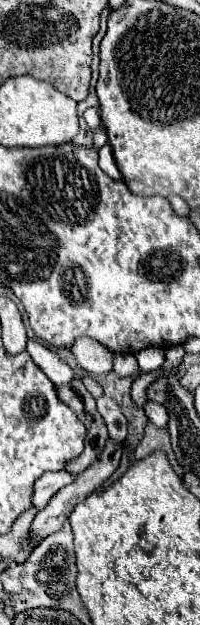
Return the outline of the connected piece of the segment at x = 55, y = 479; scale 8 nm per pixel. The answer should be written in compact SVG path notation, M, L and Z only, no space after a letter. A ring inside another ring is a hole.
M57 471L57 473L45 473L43 477L39 477L35 481L35 493L33 493L33 505L37 509L43 509L47 505L47 501L65 485L73 483L75 475L71 475L69 471Z

